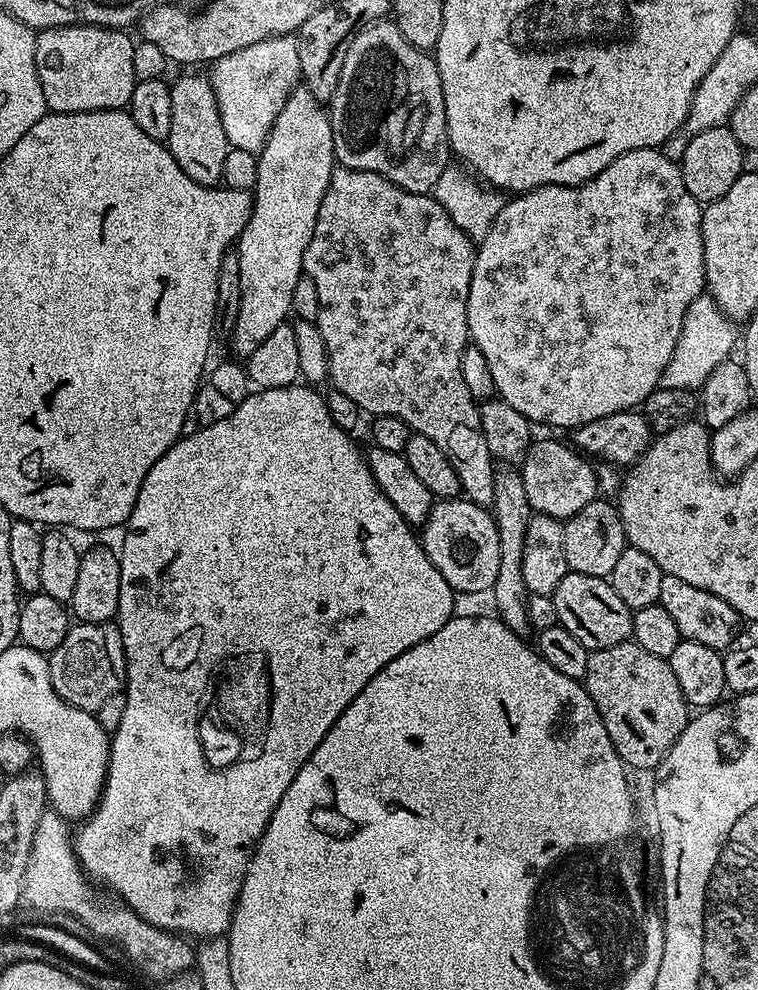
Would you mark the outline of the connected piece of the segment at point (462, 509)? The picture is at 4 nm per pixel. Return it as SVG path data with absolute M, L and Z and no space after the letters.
M453 498L433 503L428 521L422 526L422 543L430 562L438 566L438 574L446 578L453 593L484 592L487 593L494 586L494 578L498 578L498 530L496 520L491 511L484 508L472 498Z

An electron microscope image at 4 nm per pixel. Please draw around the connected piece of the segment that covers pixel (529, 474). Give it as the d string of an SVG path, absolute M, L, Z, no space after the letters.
M537 439L528 447L528 453L524 455L519 469L533 513L561 522L578 514L582 506L598 496L596 468L588 465L591 463L575 447L565 444L560 440Z

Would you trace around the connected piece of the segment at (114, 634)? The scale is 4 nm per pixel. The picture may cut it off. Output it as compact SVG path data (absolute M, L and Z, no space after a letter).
M73 623L69 627L62 646L55 648L48 656L50 666L50 682L54 682L54 690L68 704L78 706L82 710L95 714L114 694L125 687L124 647L119 627L115 623L82 624Z

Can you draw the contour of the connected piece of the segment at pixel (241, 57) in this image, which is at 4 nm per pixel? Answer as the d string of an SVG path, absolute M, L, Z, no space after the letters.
M271 36L268 40L254 42L254 46L234 50L234 54L226 54L211 65L210 79L229 145L259 154L286 98L300 80L295 39L292 36Z

